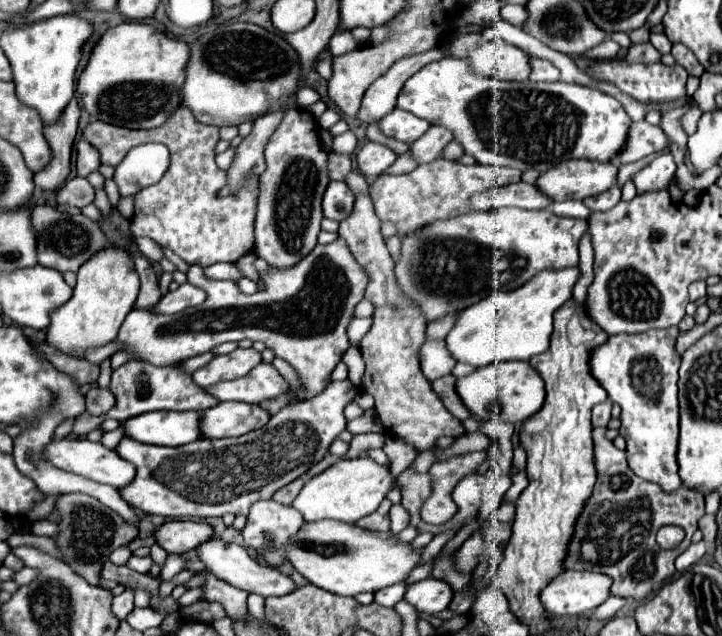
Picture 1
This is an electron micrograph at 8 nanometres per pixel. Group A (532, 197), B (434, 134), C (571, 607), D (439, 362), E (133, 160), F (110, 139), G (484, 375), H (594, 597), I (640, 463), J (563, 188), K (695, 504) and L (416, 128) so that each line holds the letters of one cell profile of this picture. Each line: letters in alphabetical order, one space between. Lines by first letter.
A
B
C H
D
E
F
G
I
J
K
L

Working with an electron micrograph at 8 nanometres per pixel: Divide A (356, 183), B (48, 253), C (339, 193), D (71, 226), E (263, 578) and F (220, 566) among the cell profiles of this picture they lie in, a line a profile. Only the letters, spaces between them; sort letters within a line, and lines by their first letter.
A
B D
C
E F

